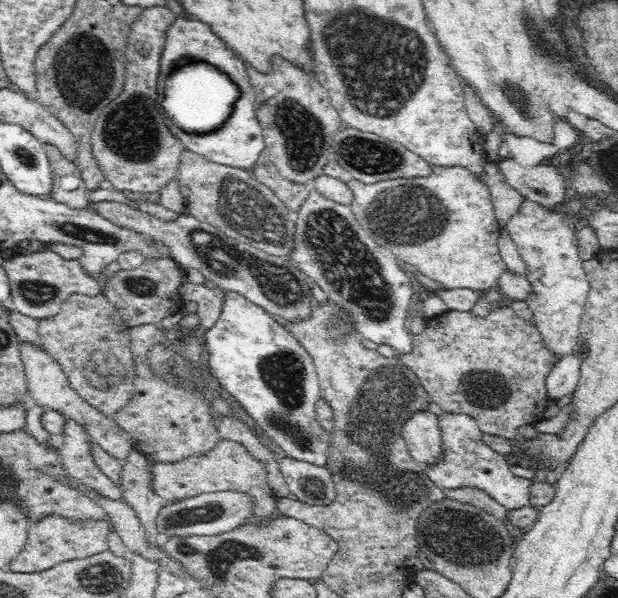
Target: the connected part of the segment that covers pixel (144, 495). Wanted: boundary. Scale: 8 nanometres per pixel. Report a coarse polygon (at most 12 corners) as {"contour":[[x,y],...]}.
{"contour":[[133,449],[122,463],[122,499],[137,512],[149,534],[168,505],[151,487],[155,461]]}

